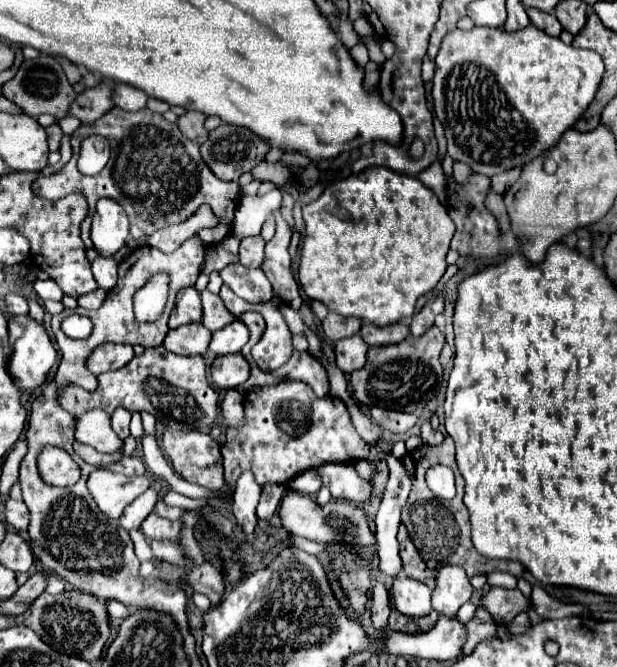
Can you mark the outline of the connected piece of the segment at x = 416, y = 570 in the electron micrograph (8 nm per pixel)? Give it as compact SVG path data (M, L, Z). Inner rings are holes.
M403 523L399 525L397 539L399 539L399 545L401 545L401 561L403 561L403 571L407 573L407 577L417 579L417 581L425 583L427 587L435 589L435 571L431 571L431 569L423 563L421 555L417 553L415 545L411 543L409 533L407 533L407 527L405 527Z

